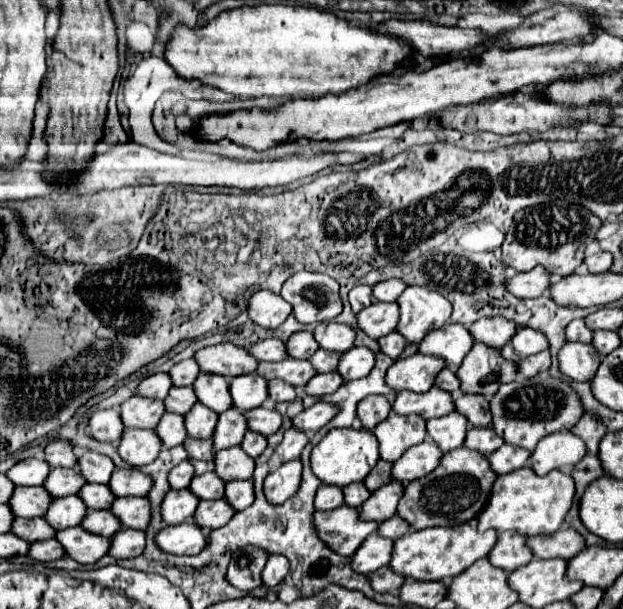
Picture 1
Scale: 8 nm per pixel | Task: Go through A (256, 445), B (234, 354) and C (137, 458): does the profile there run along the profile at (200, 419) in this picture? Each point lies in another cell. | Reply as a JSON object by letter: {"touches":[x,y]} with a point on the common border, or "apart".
{"A":"apart","B":"apart","C":"apart"}

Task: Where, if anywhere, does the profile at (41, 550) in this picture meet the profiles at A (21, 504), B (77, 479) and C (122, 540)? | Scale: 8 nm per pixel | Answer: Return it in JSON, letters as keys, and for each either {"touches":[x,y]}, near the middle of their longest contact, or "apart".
{"A":"apart","B":"apart","C":"apart"}

